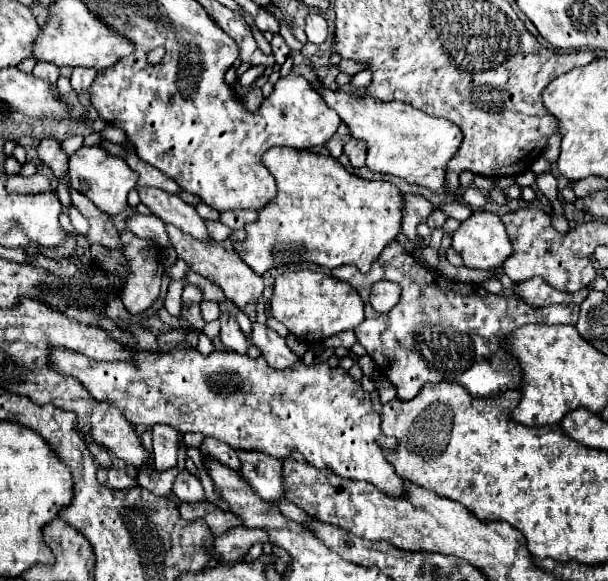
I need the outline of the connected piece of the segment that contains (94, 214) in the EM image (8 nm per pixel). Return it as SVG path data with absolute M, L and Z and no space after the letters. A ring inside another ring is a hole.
M70 190L72 194L72 202L74 206L88 218L90 222L90 232L86 234L86 238L90 238L90 242L94 244L102 244L104 248L108 250L118 250L122 252L122 242L120 242L120 236L110 220L108 214L104 214L102 210L98 210L86 196L82 196L80 192L76 190Z

